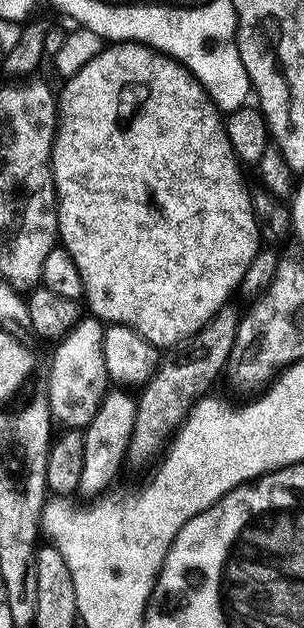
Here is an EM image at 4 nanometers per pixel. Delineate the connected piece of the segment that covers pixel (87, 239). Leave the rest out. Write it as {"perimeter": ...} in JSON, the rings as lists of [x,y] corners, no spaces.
{"perimeter":[[[117,41],[108,44],[95,57],[89,59],[87,63],[75,75],[66,78],[62,82],[63,90],[57,93],[57,124],[55,127],[55,137],[51,142],[51,175],[55,180],[55,203],[59,211],[59,241],[62,248],[69,251],[69,255],[73,255],[73,263],[77,263],[77,271],[81,273],[81,283],[83,284],[82,300],[87,301],[90,316],[98,317],[100,321],[107,325],[124,325],[133,331],[137,331],[137,335],[141,335],[148,343],[156,347],[164,347],[163,345],[171,345],[170,347],[178,347],[184,341],[189,340],[194,333],[201,327],[205,327],[205,323],[209,323],[209,319],[213,319],[213,315],[218,313],[220,309],[228,304],[227,301],[238,290],[239,285],[243,281],[245,271],[249,271],[249,267],[253,263],[253,259],[261,250],[259,244],[259,225],[255,209],[252,205],[252,190],[247,190],[247,185],[243,182],[243,173],[241,162],[236,157],[233,147],[229,143],[229,135],[224,118],[221,116],[221,110],[211,102],[211,96],[199,85],[198,79],[187,70],[178,61],[171,57],[166,57],[164,53],[159,53],[156,49],[151,49],[148,45],[135,41]]]}

